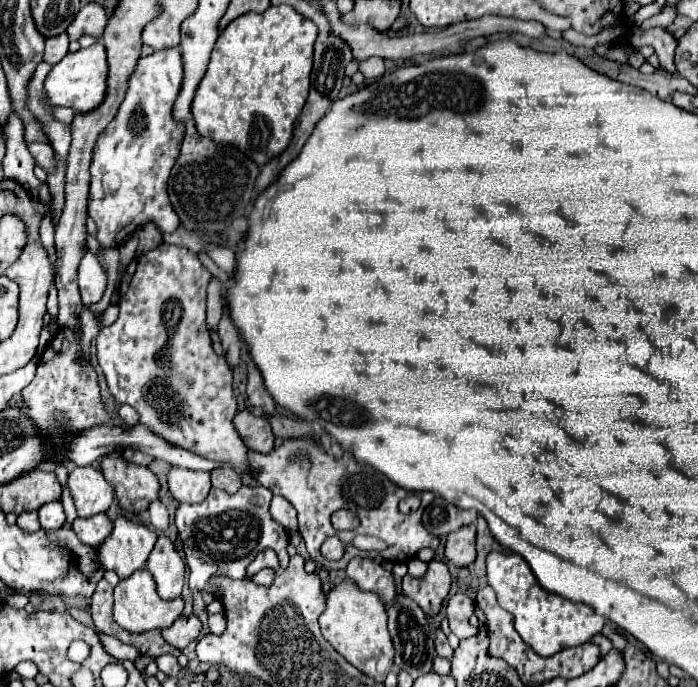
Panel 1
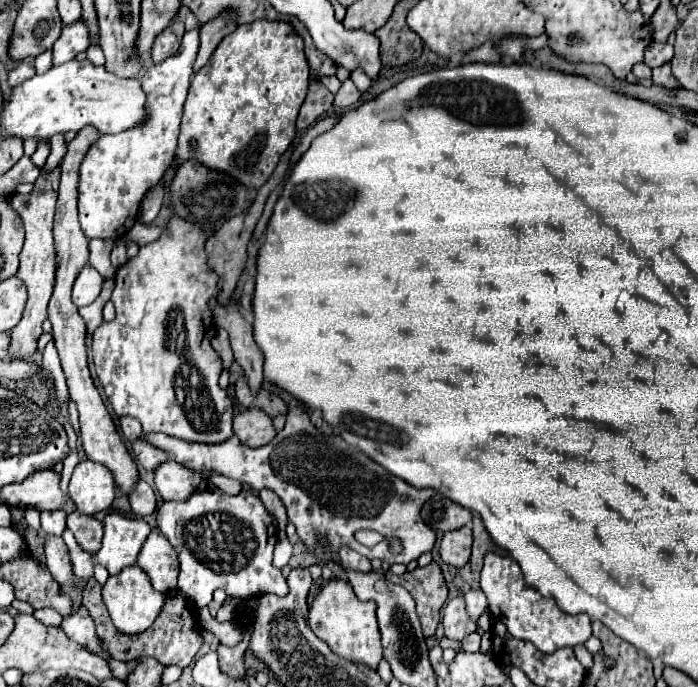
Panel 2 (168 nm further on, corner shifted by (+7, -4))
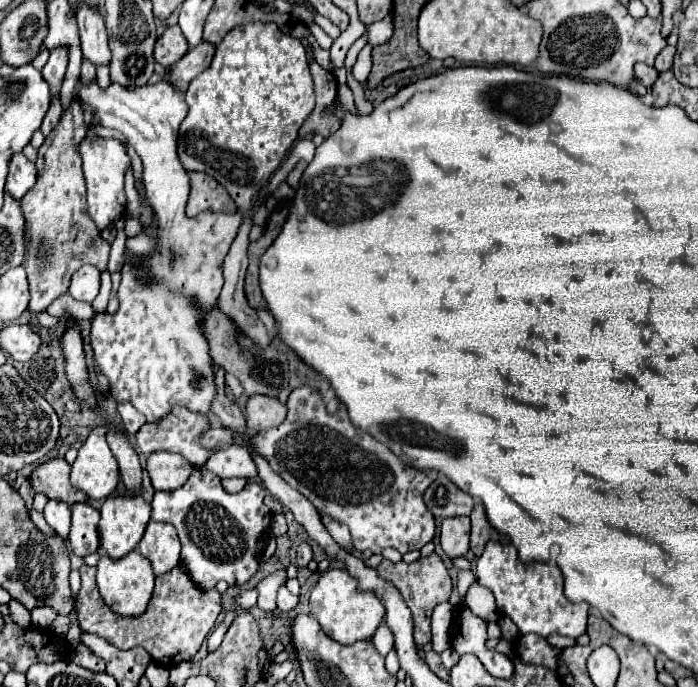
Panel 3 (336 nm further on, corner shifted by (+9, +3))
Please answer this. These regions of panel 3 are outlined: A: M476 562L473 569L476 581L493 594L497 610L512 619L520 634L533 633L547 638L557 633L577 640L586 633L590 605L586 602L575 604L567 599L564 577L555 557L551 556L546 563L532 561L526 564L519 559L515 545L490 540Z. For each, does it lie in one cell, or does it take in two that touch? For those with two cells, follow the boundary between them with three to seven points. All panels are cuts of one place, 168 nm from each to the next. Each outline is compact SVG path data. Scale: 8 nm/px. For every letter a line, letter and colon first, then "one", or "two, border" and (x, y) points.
A: one

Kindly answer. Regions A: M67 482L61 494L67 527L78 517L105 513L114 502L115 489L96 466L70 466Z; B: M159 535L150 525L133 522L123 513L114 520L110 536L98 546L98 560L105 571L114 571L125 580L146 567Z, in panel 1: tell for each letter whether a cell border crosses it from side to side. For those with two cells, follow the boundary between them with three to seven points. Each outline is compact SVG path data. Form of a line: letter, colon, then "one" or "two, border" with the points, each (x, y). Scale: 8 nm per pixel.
A: two, border (67, 487), (74, 502), (78, 516)
B: one

